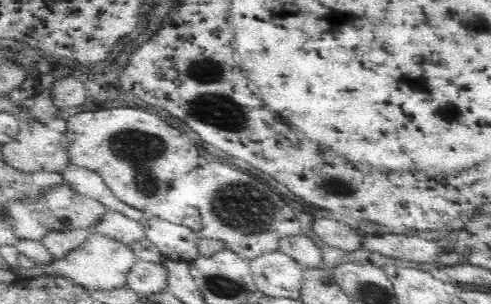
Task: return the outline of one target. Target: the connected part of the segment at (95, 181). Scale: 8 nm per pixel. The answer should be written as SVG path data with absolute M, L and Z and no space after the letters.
M70 163L68 168L62 171L62 176L65 178L65 183L71 186L71 189L81 195L94 197L101 204L106 205L108 210L122 213L135 221L143 220L146 216L144 211L121 201L115 196L97 172Z

